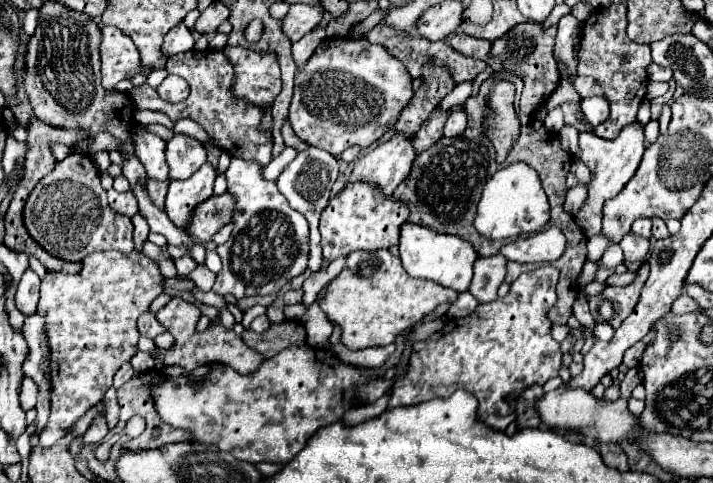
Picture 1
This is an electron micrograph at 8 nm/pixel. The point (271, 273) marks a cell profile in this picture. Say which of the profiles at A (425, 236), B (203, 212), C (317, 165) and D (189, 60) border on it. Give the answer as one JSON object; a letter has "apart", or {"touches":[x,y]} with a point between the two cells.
{"A":"apart","B":{"touches":[233,204]},"C":{"touches":[301,214]},"D":{"touches":[249,161]}}

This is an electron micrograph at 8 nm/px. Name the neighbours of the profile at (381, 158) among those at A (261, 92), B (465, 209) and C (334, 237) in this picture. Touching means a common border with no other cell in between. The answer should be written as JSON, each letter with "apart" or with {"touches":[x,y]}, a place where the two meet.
{"A":"apart","B":{"touches":[405,177]},"C":{"touches":[371,186]}}

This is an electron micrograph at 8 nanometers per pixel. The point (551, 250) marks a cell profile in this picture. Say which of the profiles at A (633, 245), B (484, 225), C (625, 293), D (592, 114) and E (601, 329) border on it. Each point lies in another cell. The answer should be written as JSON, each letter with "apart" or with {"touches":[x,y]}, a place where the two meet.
{"A":"apart","B":{"touches":[525,235]},"C":"apart","D":"apart","E":"apart"}

